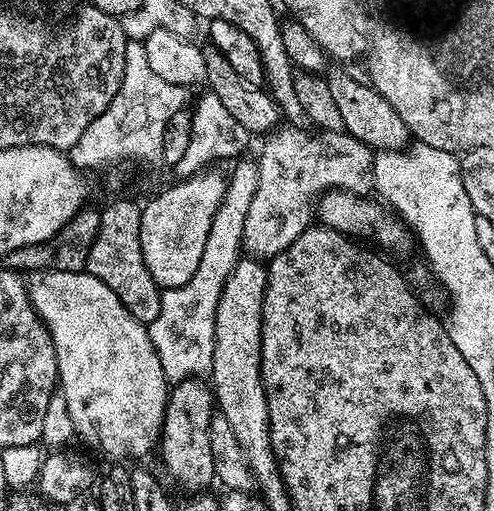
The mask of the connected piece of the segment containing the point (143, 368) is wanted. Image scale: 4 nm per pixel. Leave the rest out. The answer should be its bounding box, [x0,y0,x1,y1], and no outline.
[28,270,171,456]

